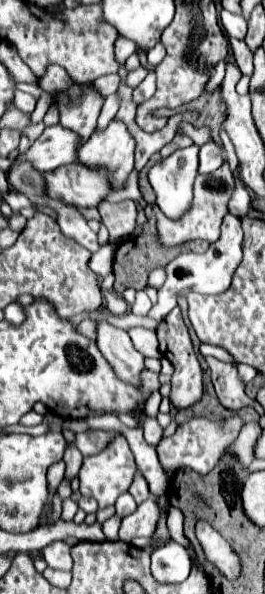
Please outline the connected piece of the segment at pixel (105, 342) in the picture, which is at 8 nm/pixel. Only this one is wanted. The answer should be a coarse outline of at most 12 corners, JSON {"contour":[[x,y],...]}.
{"contour":[[102,318],[96,344],[122,380],[138,384],[144,356],[126,330]]}

